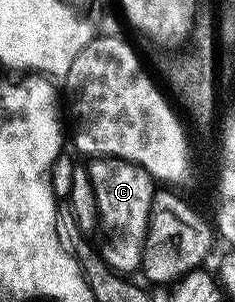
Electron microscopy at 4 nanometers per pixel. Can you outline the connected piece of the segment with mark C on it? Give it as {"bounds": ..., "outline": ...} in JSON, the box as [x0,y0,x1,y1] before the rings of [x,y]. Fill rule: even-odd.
{"bounds":[89,157,156,275],"outline":[[[97,157],[89,162],[90,182],[96,195],[98,229],[103,241],[100,252],[106,264],[119,275],[134,275],[140,269],[142,240],[146,235],[156,182],[148,171],[120,157]]]}

